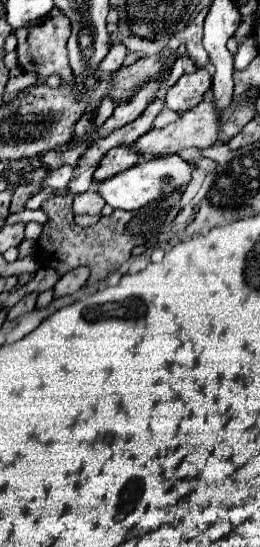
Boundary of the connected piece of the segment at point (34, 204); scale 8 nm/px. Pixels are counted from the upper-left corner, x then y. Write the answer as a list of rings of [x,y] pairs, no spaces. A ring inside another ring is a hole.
[[[45,188],[44,190],[40,191],[35,196],[31,197],[27,203],[25,208],[29,210],[36,210],[41,207],[41,204],[44,200],[48,199],[50,196],[54,195],[55,190],[52,188]]]

